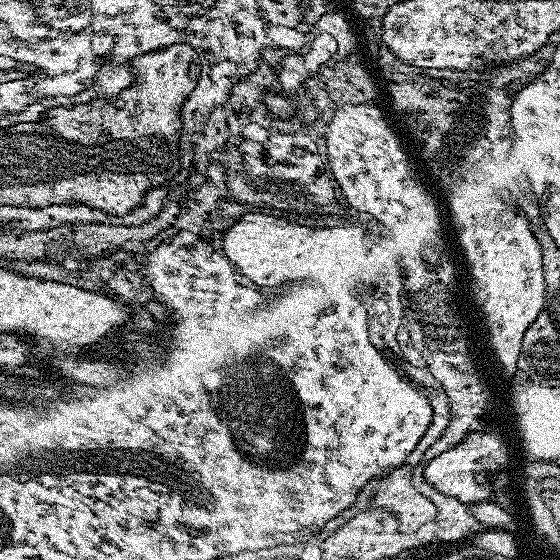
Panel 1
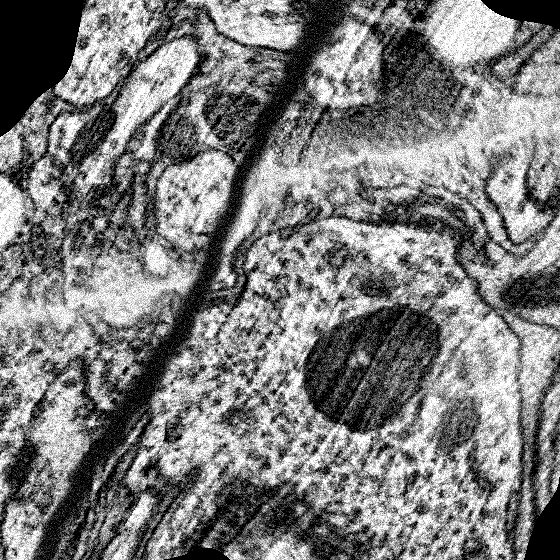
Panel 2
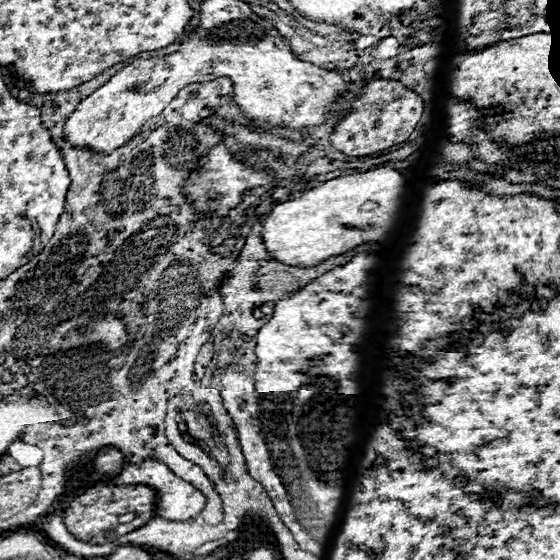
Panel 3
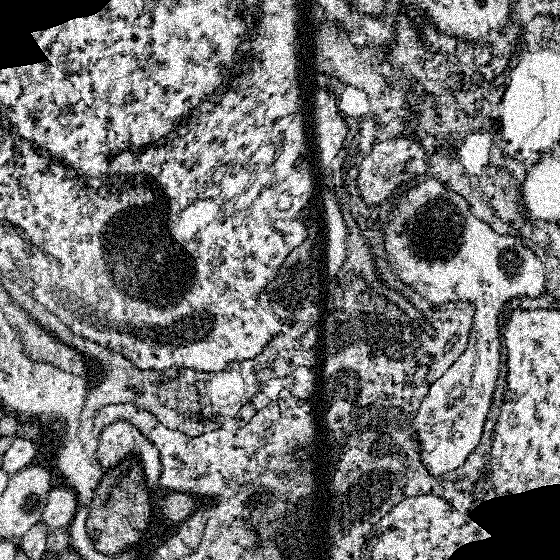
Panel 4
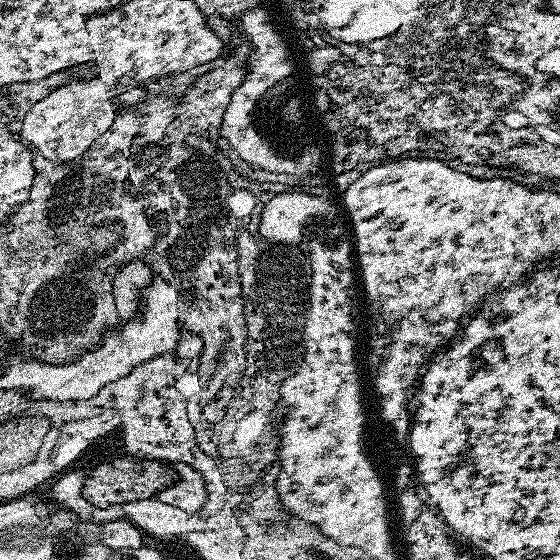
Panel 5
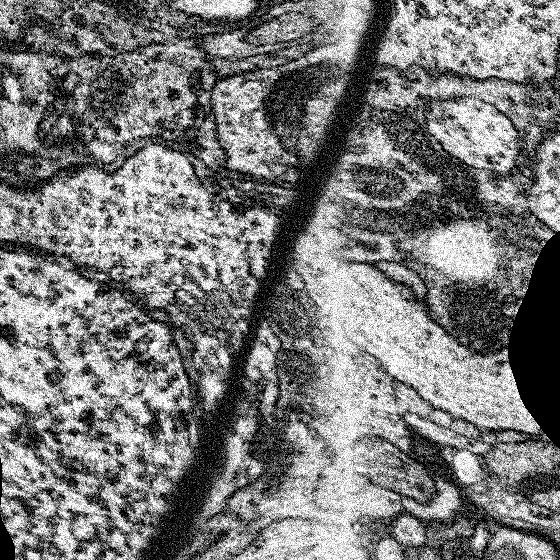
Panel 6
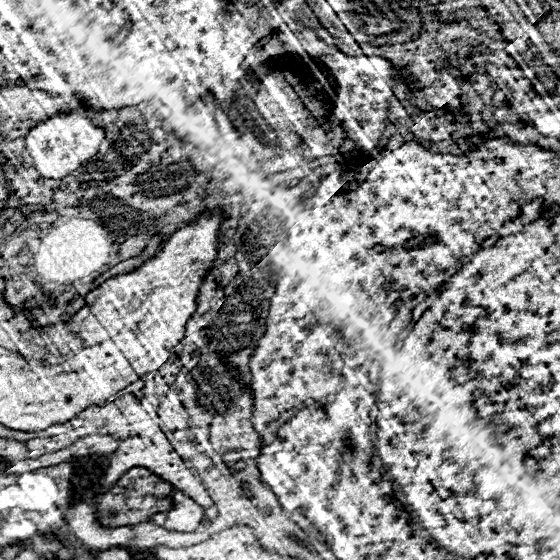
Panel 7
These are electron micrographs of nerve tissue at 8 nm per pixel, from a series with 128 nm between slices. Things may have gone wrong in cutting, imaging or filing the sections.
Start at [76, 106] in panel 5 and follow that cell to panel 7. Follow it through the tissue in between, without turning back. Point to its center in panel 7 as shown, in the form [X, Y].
[59, 146]

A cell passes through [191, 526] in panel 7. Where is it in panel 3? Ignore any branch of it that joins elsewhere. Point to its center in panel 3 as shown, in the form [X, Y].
[179, 500]

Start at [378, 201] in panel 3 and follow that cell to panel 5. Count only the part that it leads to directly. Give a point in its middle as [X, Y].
[283, 219]

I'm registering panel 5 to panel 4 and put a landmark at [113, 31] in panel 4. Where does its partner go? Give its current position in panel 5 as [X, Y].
[559, 416]

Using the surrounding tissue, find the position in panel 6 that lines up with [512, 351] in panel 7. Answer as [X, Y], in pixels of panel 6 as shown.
[73, 365]

